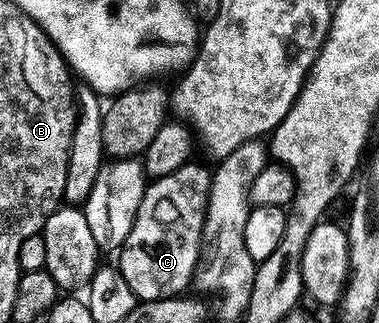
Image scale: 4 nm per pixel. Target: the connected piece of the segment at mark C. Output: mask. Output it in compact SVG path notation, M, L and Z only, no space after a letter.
M192 162L177 166L166 177L151 180L145 186L134 225L118 252L120 272L126 277L126 285L134 289L137 300L171 299L193 282L212 177L209 168Z

